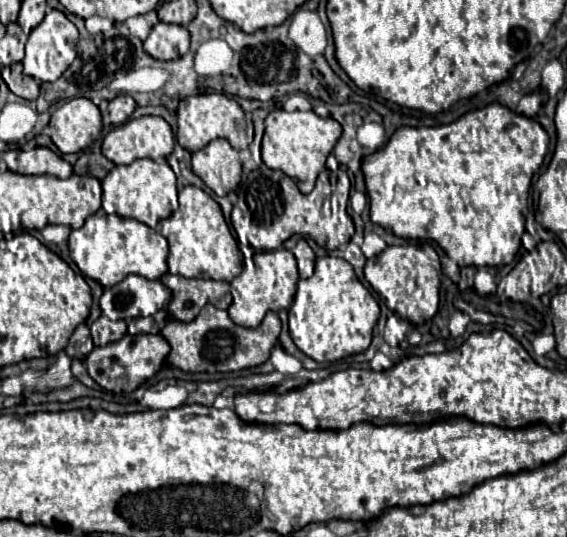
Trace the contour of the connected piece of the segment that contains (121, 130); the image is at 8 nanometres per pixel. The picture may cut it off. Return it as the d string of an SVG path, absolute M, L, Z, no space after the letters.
M142 116L142 118L132 118L128 122L124 122L122 126L114 128L112 132L108 132L104 142L102 142L102 154L108 160L112 160L114 164L132 164L138 158L150 158L150 160L162 162L172 154L174 144L176 144L174 132L164 118Z

